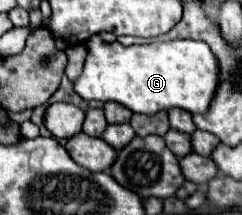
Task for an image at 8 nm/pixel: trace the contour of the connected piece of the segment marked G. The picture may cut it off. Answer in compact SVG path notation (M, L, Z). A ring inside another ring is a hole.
M95 35L85 45L85 67L75 81L75 91L85 101L117 101L133 113L145 115L173 107L189 113L205 113L215 95L219 65L205 41L177 39L125 47L119 41L105 43L99 35Z

